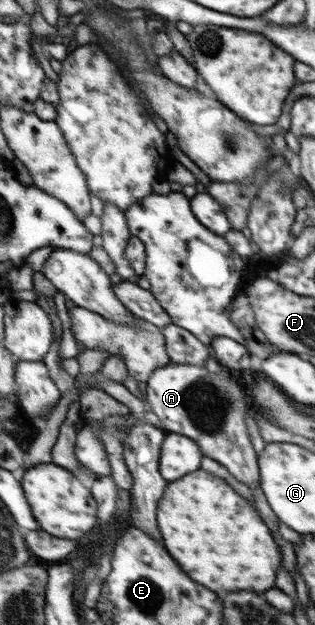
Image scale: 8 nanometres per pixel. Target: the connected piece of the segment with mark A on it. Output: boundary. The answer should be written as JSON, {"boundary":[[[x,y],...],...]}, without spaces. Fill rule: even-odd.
{"boundary":[[[172,363],[157,368],[149,377],[145,386],[146,398],[155,416],[161,420],[166,433],[181,434],[199,445],[203,455],[213,458],[243,484],[253,488],[259,482],[258,457],[255,454],[250,437],[243,422],[243,414],[249,411],[245,402],[245,392],[231,378],[225,380],[223,374],[212,374],[206,366]]]}

